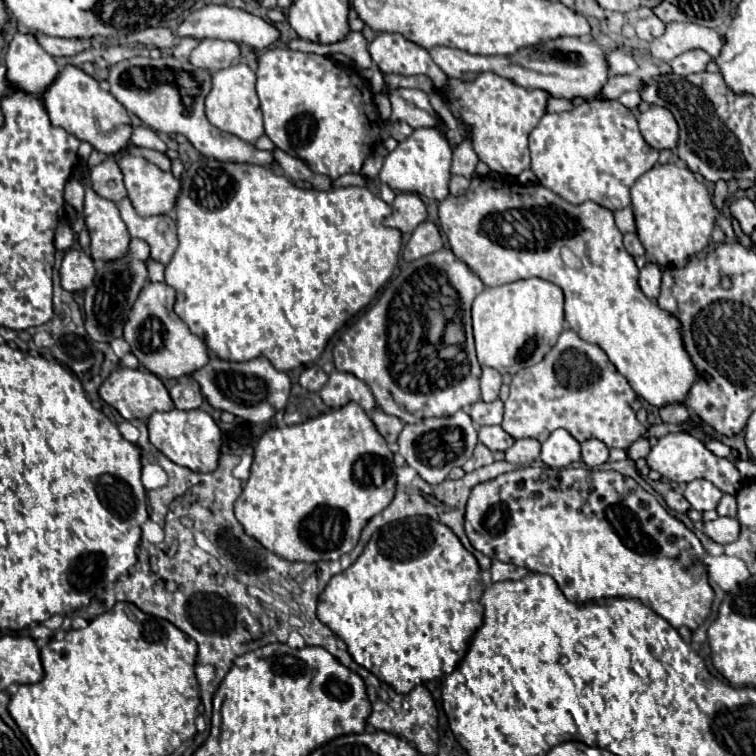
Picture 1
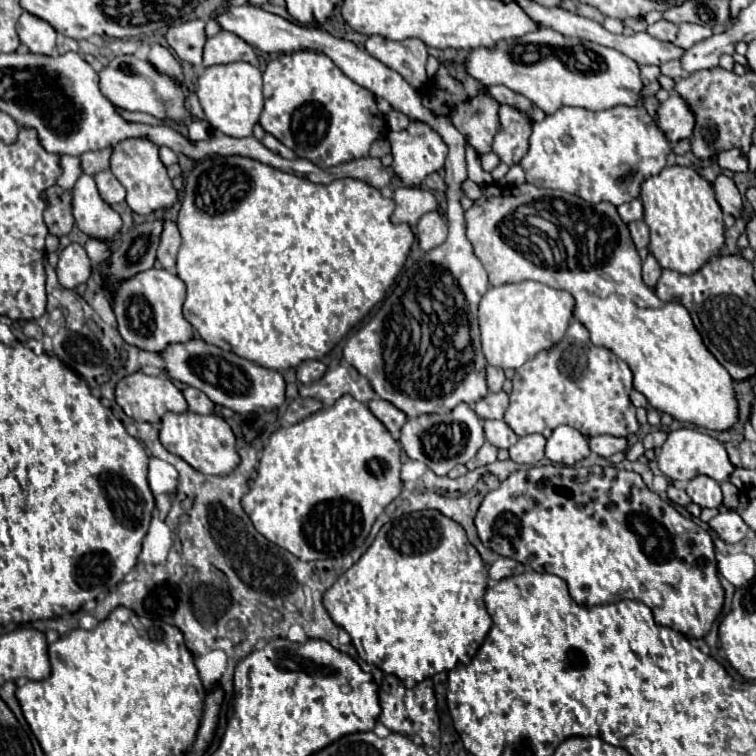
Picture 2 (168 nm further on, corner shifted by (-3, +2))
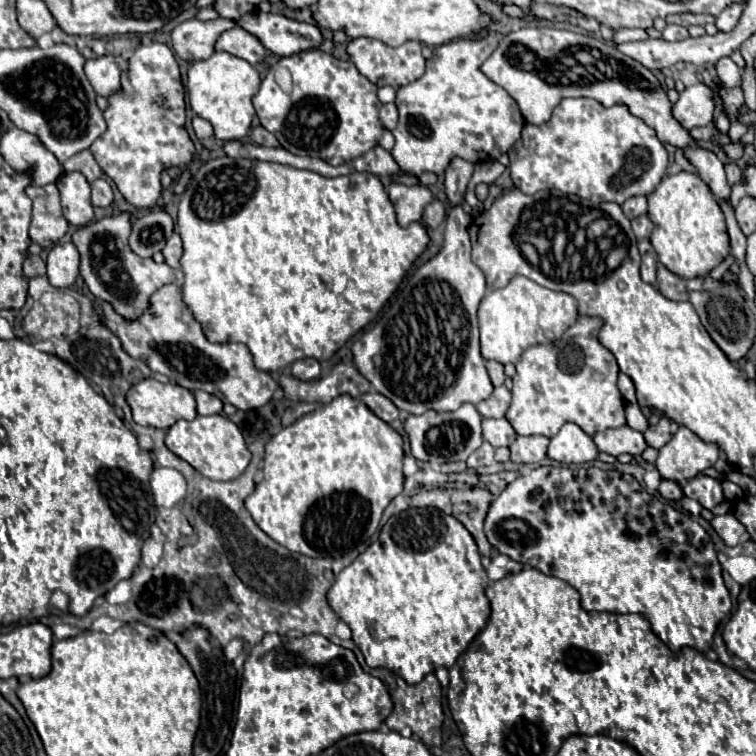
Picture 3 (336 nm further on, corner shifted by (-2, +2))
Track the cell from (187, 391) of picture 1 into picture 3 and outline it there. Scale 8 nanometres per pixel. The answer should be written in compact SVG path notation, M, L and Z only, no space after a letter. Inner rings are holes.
M195 390L193 394L197 400L197 412L199 414L205 416L205 414L221 414L223 412L223 402L217 396L213 396L205 390Z

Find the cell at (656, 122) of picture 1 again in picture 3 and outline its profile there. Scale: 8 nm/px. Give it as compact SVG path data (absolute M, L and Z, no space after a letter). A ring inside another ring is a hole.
M703 82L685 88L673 106L673 116L687 130L709 124L713 120L713 112L715 112L715 92Z

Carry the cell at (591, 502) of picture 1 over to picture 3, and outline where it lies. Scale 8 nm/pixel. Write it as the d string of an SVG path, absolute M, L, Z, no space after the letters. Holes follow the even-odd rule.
M569 466L535 468L499 494L485 518L485 534L501 554L569 582L581 594L581 604L587 612L643 614L653 632L673 652L693 648L705 654L713 644L719 622L729 616L733 606L711 536L687 514L643 490L631 474Z

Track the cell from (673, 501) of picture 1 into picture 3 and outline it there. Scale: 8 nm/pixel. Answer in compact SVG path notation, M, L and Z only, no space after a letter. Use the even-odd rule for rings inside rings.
M661 480L661 484L659 484L659 494L661 494L663 498L667 498L667 500L681 500L681 496L683 496L681 488L679 488L673 480Z

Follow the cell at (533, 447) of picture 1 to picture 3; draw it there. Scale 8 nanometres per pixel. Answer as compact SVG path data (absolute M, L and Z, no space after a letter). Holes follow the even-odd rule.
M517 436L509 446L511 460L517 464L535 464L547 456L549 438L545 436Z

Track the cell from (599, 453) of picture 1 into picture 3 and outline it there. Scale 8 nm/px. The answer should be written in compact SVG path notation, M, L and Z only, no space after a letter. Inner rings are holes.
M629 426L597 432L593 436L593 442L597 444L599 452L607 452L611 456L619 456L619 454L637 456L648 447L647 442L643 440L643 434Z

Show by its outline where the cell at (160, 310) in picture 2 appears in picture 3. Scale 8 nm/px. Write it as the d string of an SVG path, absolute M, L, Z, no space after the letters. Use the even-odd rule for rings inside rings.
M119 212L115 216L105 216L87 226L81 226L71 236L71 242L81 254L79 274L95 298L107 300L125 318L137 318L145 306L149 306L149 294L157 288L175 282L173 268L167 264L157 264L151 258L139 258L127 244L131 234L131 214Z

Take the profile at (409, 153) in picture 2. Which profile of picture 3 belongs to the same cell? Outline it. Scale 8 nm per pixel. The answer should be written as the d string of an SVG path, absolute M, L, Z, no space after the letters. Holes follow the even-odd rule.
M489 30L475 38L459 38L441 44L433 48L433 56L427 60L425 74L419 80L397 90L395 106L399 110L399 124L393 130L395 146L391 150L391 156L405 172L411 172L415 176L419 176L421 172L433 172L441 176L449 162L457 156L469 162L497 160L513 146L513 142L517 142L525 126L521 110L517 110L517 102L513 102L513 98L501 86L497 86L481 72L481 64L493 54L501 38L501 32Z

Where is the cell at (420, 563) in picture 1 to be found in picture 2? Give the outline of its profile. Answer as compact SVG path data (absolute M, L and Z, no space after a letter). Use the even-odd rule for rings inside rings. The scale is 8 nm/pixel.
M422 510L414 512L414 516L386 522L362 558L324 592L324 608L334 624L350 634L362 660L398 676L406 688L414 688L424 678L456 664L468 664L474 658L492 626L484 604L486 586L488 568L468 542L462 526L438 510Z

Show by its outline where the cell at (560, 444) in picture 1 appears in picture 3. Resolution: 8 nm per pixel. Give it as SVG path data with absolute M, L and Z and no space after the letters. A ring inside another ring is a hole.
M567 422L557 436L551 438L547 456L563 464L585 464L599 454L591 436L587 436L577 424Z

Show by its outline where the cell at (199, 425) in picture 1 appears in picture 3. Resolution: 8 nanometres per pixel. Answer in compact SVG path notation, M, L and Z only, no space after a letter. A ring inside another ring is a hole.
M223 414L197 416L191 422L179 420L175 426L167 430L165 444L173 454L189 462L197 472L211 480L233 480L241 476L251 462L251 452L247 450L241 430Z

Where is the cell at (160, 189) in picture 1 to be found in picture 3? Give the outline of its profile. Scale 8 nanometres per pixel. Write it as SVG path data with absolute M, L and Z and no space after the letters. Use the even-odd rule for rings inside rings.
M161 42L139 44L127 64L127 70L121 74L121 90L107 98L109 106L103 110L107 130L89 146L89 150L101 170L117 184L129 204L137 208L151 208L161 196L161 172L169 168L185 168L175 164L181 162L181 154L175 150L195 150L195 146L185 130L185 90L171 48Z

